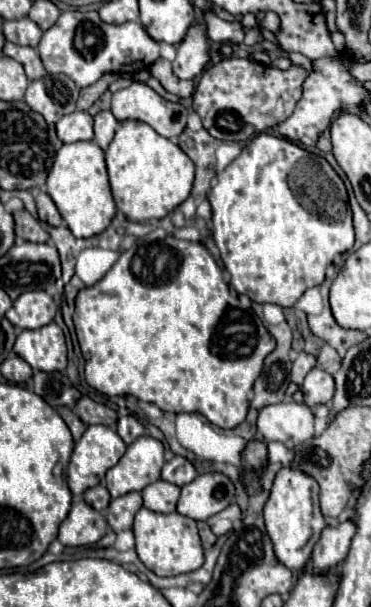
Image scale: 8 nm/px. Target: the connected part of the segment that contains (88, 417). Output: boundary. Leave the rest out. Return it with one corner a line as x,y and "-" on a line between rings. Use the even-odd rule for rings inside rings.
83,396
83,398
75,404
73,412
75,412
75,414
81,418
81,422
87,424
87,426
91,426
91,424
105,424
105,426
111,426
111,428
117,426
117,414
115,414
111,408
107,408
107,406
103,406
103,404
97,404
97,402
93,402
91,398
87,398
87,396

